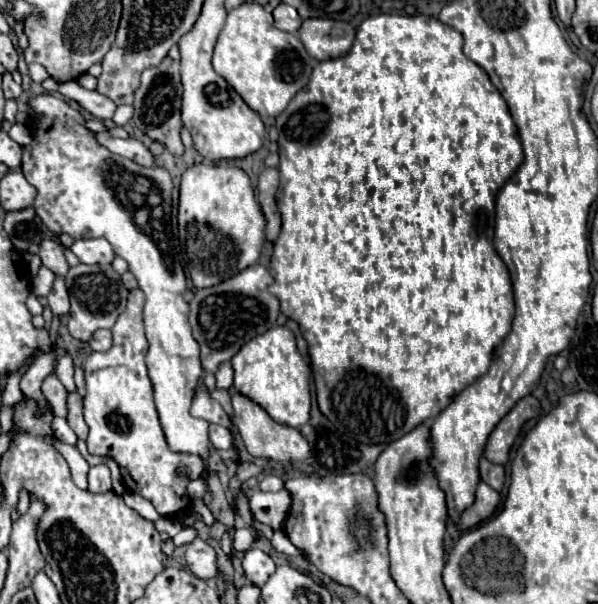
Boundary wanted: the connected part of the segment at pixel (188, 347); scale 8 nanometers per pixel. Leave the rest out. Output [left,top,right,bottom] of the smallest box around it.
[22,93,208,459]

